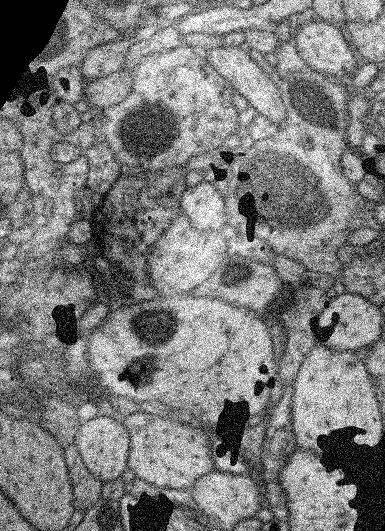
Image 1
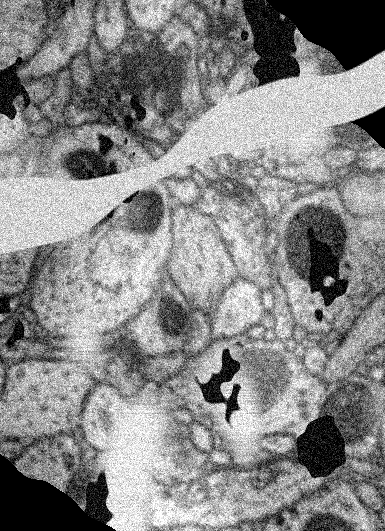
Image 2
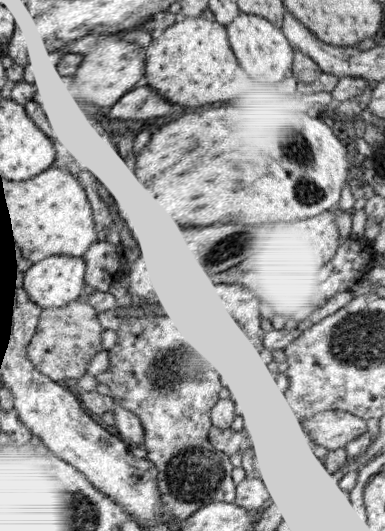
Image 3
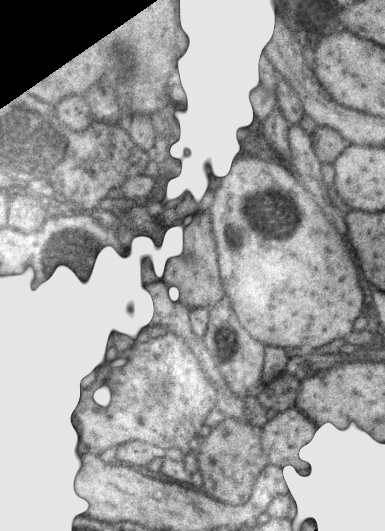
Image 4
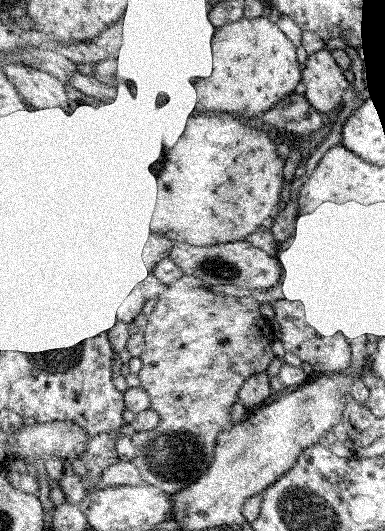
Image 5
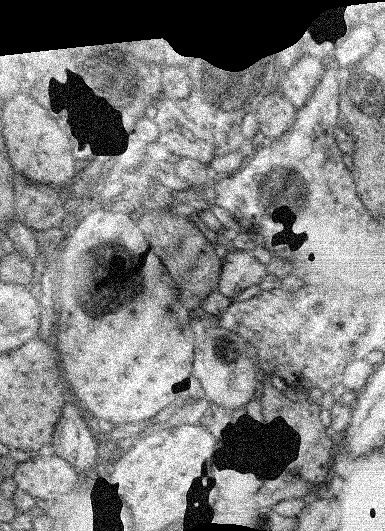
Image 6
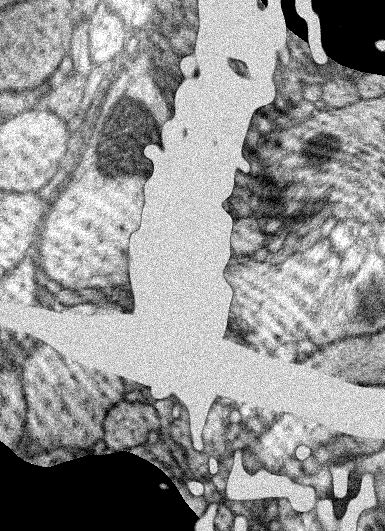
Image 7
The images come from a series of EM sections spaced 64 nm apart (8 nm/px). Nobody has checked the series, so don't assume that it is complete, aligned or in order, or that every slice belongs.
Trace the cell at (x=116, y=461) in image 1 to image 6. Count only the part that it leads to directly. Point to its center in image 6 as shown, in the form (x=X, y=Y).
(x=4, y=316)

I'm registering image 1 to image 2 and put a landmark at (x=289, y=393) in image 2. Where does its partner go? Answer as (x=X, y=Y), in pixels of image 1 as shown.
(x=293, y=156)

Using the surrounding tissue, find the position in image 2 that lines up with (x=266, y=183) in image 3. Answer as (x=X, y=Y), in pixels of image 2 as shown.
(x=125, y=257)

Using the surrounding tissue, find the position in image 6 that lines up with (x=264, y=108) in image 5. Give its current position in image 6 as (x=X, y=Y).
(x=61, y=407)

